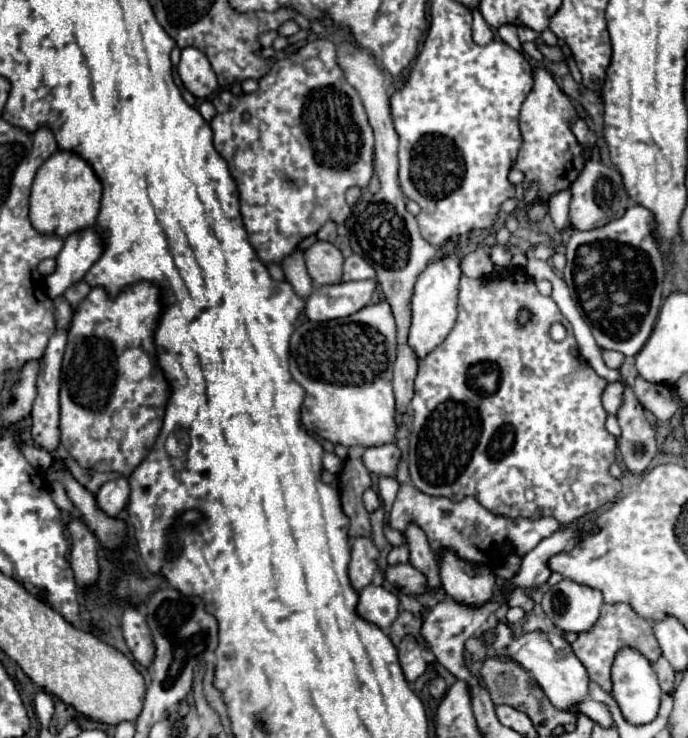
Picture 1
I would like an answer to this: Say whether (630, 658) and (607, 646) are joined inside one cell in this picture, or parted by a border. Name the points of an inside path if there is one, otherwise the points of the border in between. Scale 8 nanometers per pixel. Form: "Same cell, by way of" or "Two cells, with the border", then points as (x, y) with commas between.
Two cells, with the border (610, 693), (612, 688), (610, 669), (617, 652), (621, 648), (625, 646), (637, 648), (647, 660), (653, 663)

